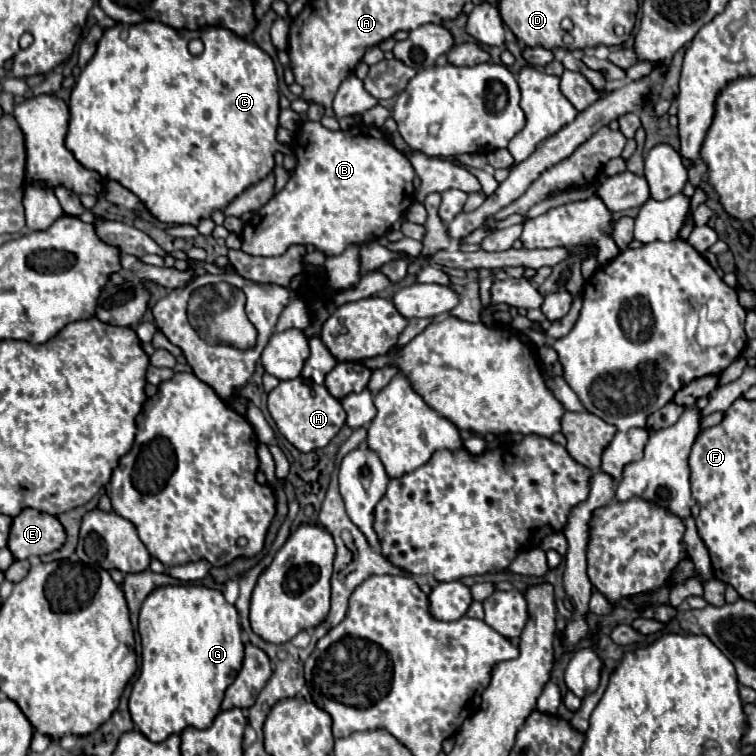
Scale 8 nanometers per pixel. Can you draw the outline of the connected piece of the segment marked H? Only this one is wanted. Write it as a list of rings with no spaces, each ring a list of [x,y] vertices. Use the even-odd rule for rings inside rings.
[[[305,378],[279,382],[279,386],[269,392],[267,406],[279,432],[301,452],[325,448],[331,442],[331,438],[339,432],[339,428],[345,424],[345,410],[341,402],[333,398],[325,386],[313,382],[309,384]]]

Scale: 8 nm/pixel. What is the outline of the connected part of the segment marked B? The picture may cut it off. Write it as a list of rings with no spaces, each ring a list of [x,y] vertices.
[[[303,122],[295,140],[291,142],[291,148],[295,152],[297,166],[289,182],[243,226],[241,250],[247,254],[279,256],[293,244],[313,244],[327,256],[337,256],[353,242],[359,244],[367,242],[369,238],[379,238],[387,234],[387,230],[391,230],[391,226],[409,210],[415,200],[415,170],[409,164],[409,158],[389,142],[383,130],[365,124],[355,124],[345,132],[331,132],[319,122]]]

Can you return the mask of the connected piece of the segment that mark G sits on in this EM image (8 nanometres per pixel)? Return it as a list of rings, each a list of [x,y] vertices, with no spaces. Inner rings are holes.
[[[163,586],[153,590],[141,606],[139,614],[139,636],[143,648],[141,674],[133,684],[129,710],[135,726],[151,740],[163,742],[171,734],[181,734],[185,728],[209,728],[221,710],[221,700],[227,686],[233,682],[243,662],[243,642],[239,614],[233,604],[229,604],[221,592],[195,586]]]

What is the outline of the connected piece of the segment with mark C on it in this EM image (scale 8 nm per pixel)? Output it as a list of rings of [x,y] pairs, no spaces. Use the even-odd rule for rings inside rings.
[[[141,22],[141,24],[115,24],[103,32],[103,38],[97,44],[95,56],[81,70],[73,92],[71,92],[71,120],[65,146],[73,152],[73,156],[89,170],[99,172],[105,180],[115,180],[127,190],[131,190],[141,204],[163,224],[191,224],[197,226],[199,220],[209,218],[215,210],[223,210],[233,198],[237,198],[245,188],[261,182],[273,168],[273,154],[279,150],[279,142],[275,138],[277,118],[279,118],[279,92],[277,92],[277,74],[273,60],[267,52],[263,52],[257,44],[247,42],[245,38],[233,34],[225,28],[203,28],[203,30],[175,30],[161,22]],[[199,38],[205,44],[201,56],[191,56],[187,50],[189,40]]]

